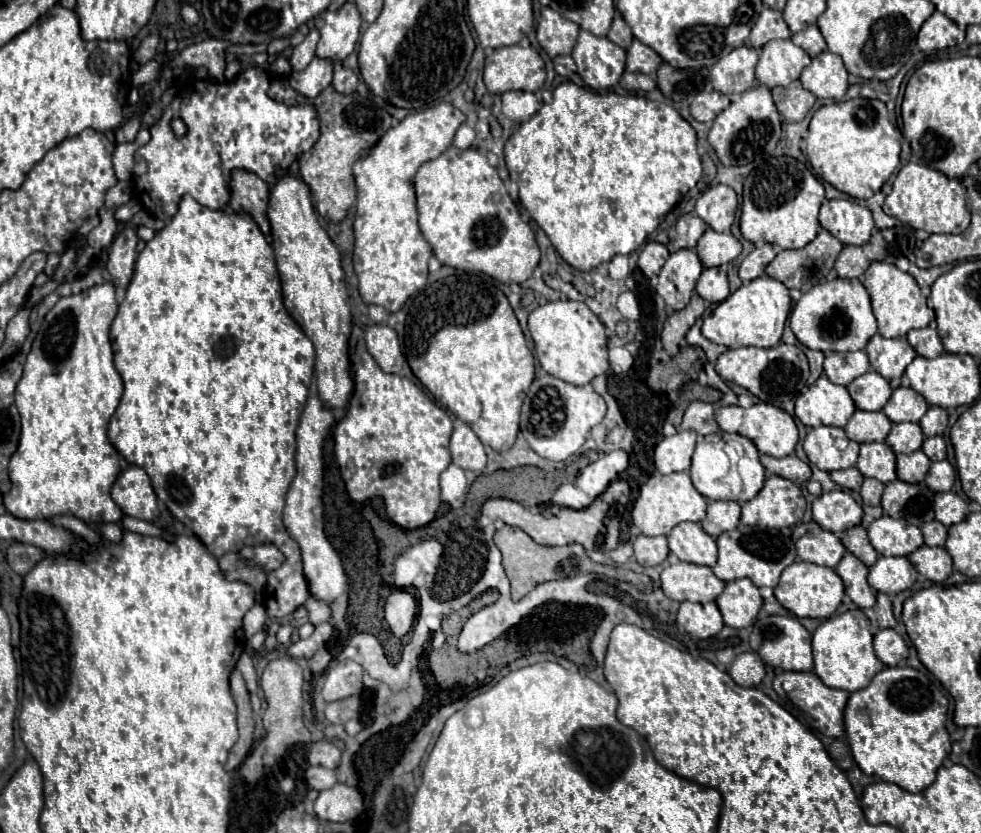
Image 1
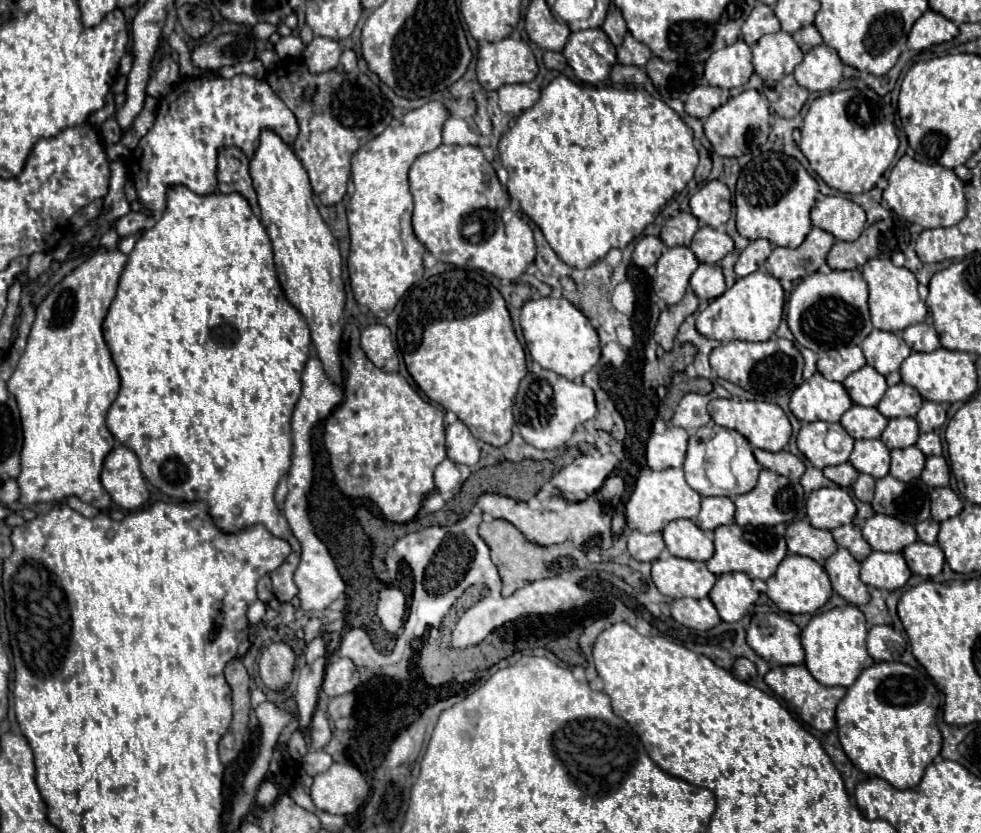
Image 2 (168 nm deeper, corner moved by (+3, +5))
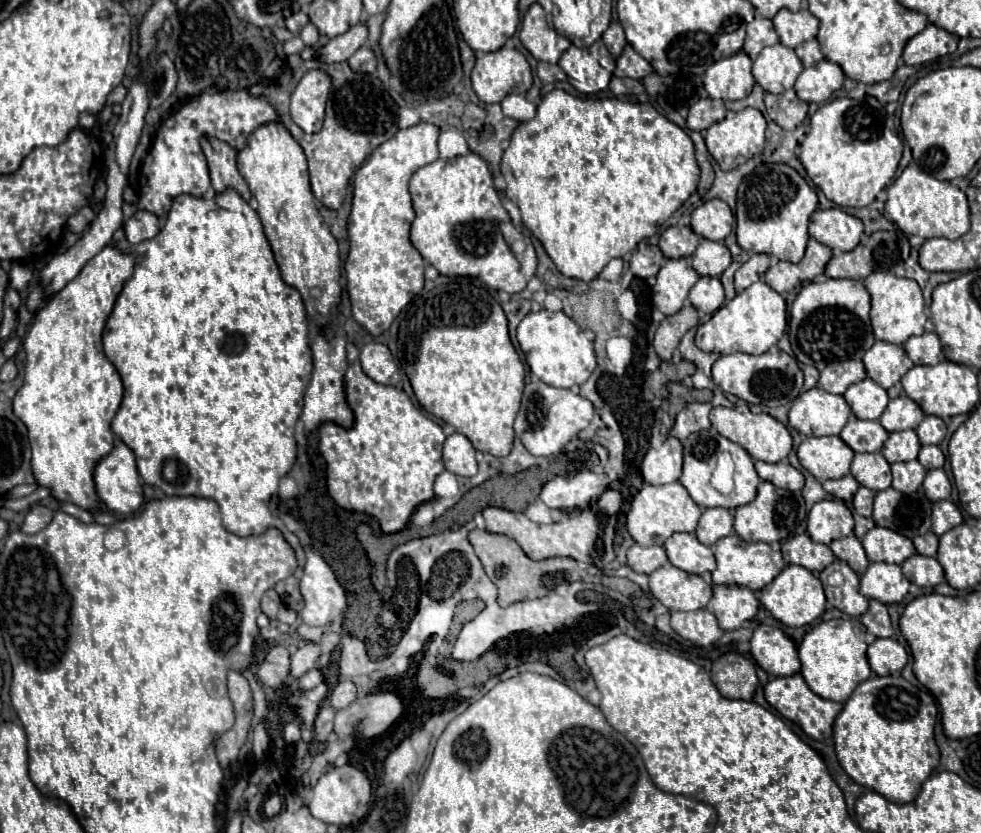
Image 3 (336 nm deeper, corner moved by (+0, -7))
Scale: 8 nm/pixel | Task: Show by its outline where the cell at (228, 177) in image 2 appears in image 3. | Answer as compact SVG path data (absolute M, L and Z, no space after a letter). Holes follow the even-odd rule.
M202 138L200 146L208 162L212 188L216 192L234 188L244 200L250 200L252 194L248 190L248 184L236 168L236 150L218 138Z

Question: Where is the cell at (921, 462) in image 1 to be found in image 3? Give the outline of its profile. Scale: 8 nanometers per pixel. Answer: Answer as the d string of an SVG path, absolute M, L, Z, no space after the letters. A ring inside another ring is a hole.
M918 460L892 464L892 488L896 488L898 492L904 492L904 494L916 492L922 486L924 476L926 476L926 470Z

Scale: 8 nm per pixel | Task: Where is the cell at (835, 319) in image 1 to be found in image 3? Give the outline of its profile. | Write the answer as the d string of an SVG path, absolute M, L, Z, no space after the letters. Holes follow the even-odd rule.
M826 280L820 284L818 282L804 284L792 304L788 324L788 338L796 360L802 364L812 364L818 370L824 368L824 364L836 360L862 360L864 352L872 348L872 344L876 342L868 314L870 314L870 294L860 280Z

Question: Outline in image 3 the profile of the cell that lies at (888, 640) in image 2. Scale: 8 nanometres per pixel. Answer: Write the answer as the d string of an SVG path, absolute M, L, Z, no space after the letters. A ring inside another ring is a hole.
M876 638L868 646L866 656L872 672L878 676L888 676L892 672L898 672L908 662L906 650L892 638Z

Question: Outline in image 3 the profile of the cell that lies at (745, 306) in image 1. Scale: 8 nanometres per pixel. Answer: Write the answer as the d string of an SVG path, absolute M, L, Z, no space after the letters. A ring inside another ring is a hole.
M754 282L750 288L736 294L736 298L724 304L708 322L698 326L696 346L704 352L718 354L764 354L768 352L786 330L786 302L766 282Z

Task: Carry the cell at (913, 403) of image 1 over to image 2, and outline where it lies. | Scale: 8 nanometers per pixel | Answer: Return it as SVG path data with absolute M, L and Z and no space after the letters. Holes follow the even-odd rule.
M901 382L901 384L887 388L877 410L885 418L901 418L901 416L915 416L921 404L923 404L921 394L913 386L907 386Z

